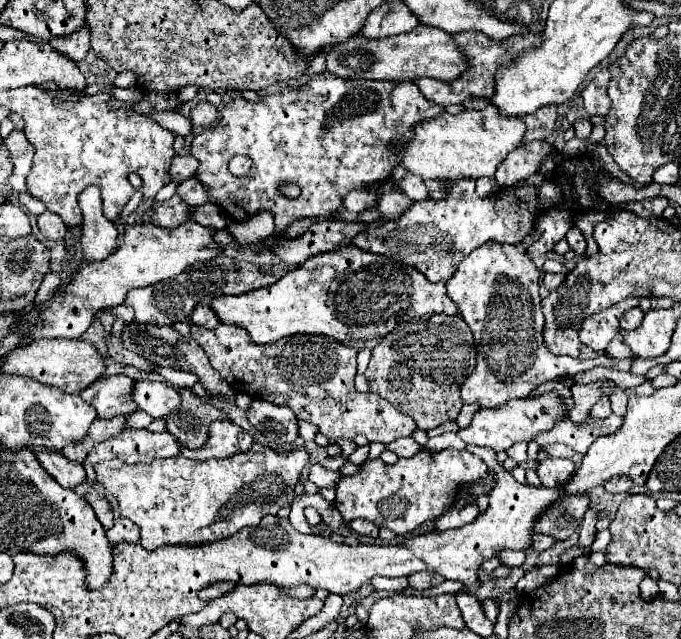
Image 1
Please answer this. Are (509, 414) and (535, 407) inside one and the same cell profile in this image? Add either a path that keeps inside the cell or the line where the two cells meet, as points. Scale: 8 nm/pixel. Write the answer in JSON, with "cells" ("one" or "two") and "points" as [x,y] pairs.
{"cells":"one","points":[[516,410]]}

